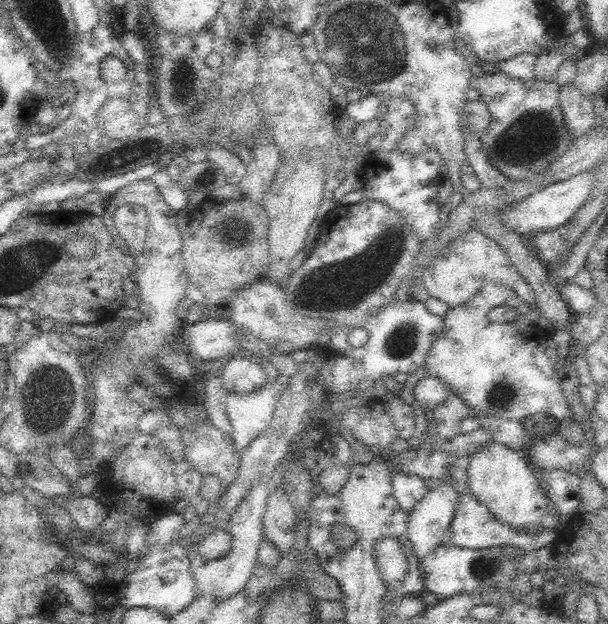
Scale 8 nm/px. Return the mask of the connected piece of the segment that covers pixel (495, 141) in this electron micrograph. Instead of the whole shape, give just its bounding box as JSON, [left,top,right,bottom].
[471,71,571,182]

